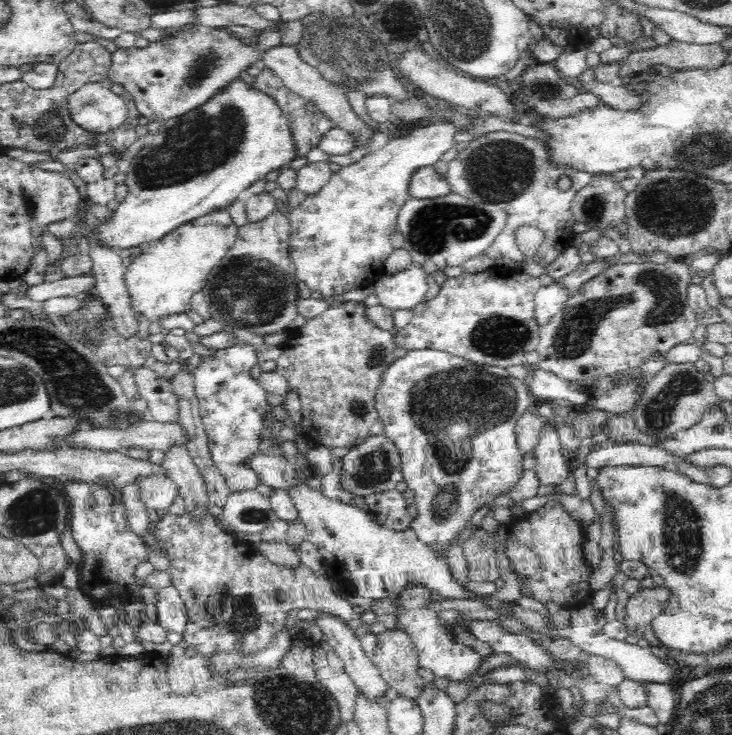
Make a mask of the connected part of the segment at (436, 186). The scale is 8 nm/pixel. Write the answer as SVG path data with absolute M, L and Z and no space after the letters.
M424 165L414 170L407 186L407 198L436 198L450 194L445 177L434 169L434 165Z

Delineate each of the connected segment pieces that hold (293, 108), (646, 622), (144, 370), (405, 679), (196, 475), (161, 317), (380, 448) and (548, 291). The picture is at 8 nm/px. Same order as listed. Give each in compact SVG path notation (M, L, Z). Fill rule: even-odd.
M262 67L260 74L254 78L252 86L254 87L254 90L259 90L270 96L270 98L273 98L275 103L281 108L282 115L288 120L290 130L292 131L292 137L294 137L294 143L296 143L296 154L298 157L306 157L306 154L308 154L312 148L318 147L322 136L334 128L335 122L321 112L318 103L304 100L304 97L286 87L282 78L273 70Z
M657 586L630 595L625 605L624 617L627 634L635 634L639 638L645 638L654 646L664 647L655 635L651 624L659 614L662 614L669 594L664 586Z
M146 366L129 368L136 381L139 396L146 400L147 417L156 422L177 422L179 417L179 398L173 390L170 379L158 376Z
M376 628L376 648L371 661L380 669L389 688L416 701L424 692L424 679L418 675L419 656L410 633L404 629Z
M180 444L168 446L161 467L177 485L178 494L183 498L186 510L194 517L199 517L209 504L204 481L188 448Z
M227 209L212 211L166 234L147 246L141 255L127 258L123 284L136 318L161 325L172 316L187 314L196 292L206 286L209 272L234 246L239 227Z
M384 434L383 436L370 435L364 443L354 446L342 458L342 480L340 483L354 496L361 497L395 489L396 484L402 480L399 458L398 449L384 437Z
M555 282L550 286L540 287L534 296L534 317L540 329L545 328L554 316L561 313L564 302L570 295Z

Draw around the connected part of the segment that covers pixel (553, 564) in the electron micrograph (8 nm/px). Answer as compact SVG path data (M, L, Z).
M555 500L516 519L507 532L505 548L512 572L526 579L521 595L542 604L556 602L562 606L586 600L591 594L589 575L592 570L584 558L584 541L584 527Z

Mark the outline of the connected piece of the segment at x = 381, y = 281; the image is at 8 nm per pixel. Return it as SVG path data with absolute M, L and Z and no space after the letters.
M415 262L394 276L382 275L374 284L379 306L390 309L392 313L414 309L424 302L428 292L426 275L422 265Z

